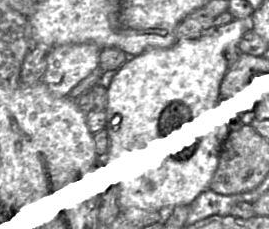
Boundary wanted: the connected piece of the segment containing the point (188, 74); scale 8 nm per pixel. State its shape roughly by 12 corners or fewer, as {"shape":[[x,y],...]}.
{"shape":[[252,16],[107,89],[121,210],[190,206],[218,165],[226,52]]}

